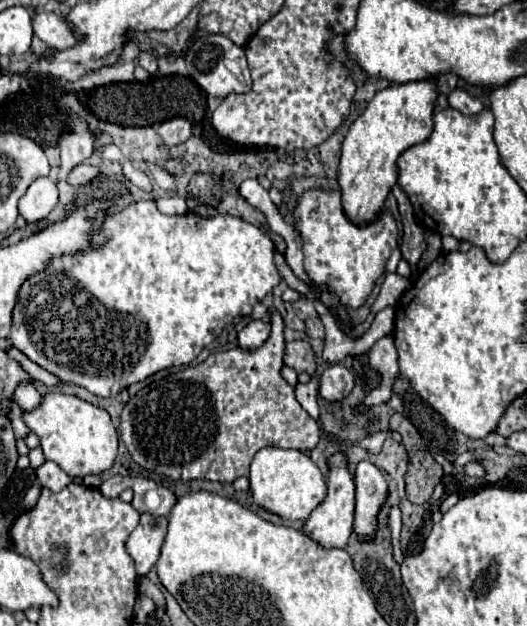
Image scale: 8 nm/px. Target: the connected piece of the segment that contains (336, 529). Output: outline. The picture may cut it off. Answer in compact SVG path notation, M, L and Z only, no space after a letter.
M345 456L329 458L329 476L327 476L327 496L305 520L305 534L323 548L345 548L353 532L353 514L355 514L355 482L349 470Z

